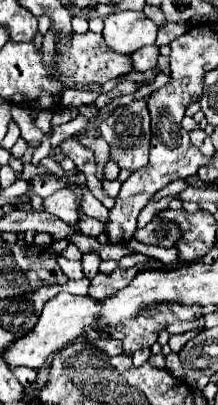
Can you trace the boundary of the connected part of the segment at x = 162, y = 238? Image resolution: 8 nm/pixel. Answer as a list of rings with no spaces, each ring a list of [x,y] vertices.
[[[154,215],[154,219],[146,227],[136,229],[134,239],[144,243],[144,245],[176,247],[178,241],[182,239],[182,231],[180,231],[180,225],[176,221],[170,221],[170,219],[164,219],[160,215]]]

